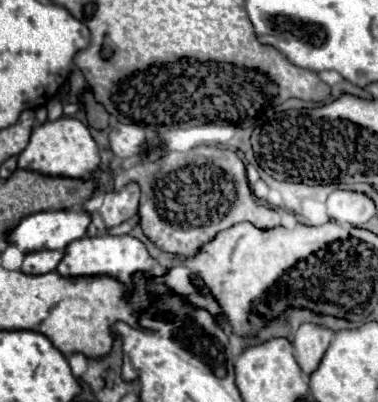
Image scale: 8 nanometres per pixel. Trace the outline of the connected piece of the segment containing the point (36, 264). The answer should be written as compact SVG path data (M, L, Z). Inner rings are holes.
M41 250L31 252L23 260L23 272L25 274L47 274L57 270L57 264L63 260L65 250Z

